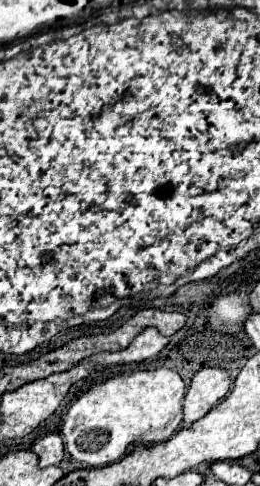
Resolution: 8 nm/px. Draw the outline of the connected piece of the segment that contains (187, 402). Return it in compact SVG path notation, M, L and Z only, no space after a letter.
M206 367L200 369L186 391L184 403L182 403L182 419L186 423L194 423L200 417L204 417L216 401L222 401L230 391L230 375L224 369L218 367Z

